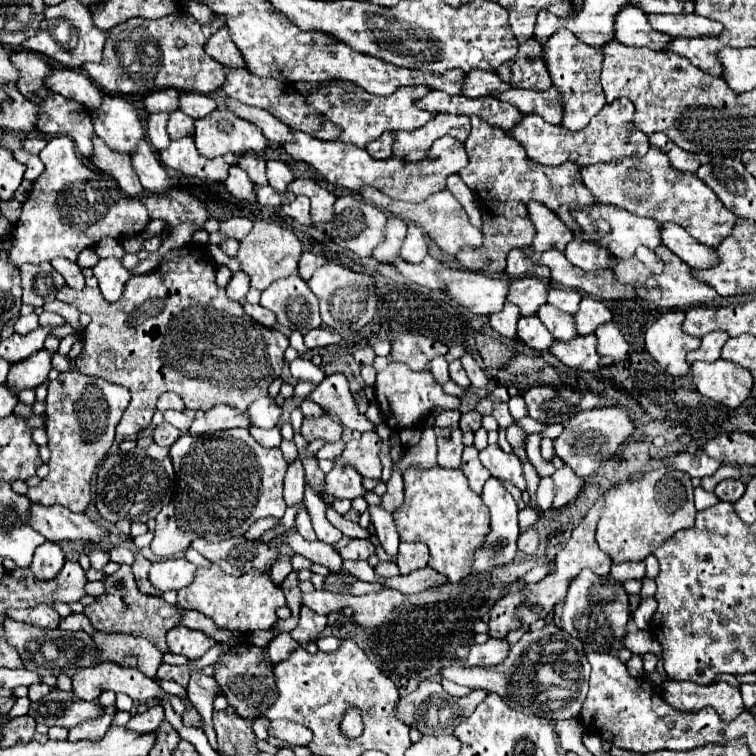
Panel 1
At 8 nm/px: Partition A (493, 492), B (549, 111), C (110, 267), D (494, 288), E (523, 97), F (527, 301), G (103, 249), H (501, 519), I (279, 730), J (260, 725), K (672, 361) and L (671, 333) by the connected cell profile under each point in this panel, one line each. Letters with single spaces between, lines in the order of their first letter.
A H
B E
C
D
F
G
I
J
K L

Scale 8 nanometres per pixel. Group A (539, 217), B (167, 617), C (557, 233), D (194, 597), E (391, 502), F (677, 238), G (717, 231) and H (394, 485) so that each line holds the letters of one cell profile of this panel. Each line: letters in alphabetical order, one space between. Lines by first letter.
A C
B
D
E H
F
G

